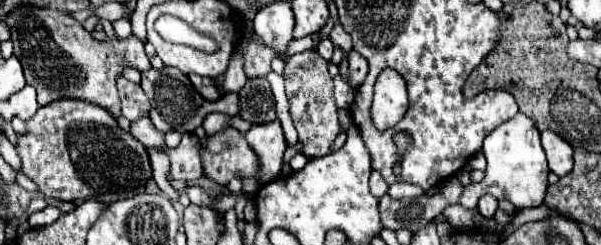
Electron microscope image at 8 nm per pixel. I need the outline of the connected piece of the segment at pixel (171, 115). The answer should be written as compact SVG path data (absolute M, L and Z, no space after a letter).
M164 67L162 71L150 69L142 73L142 89L146 97L150 99L150 121L154 127L162 133L168 131L180 131L180 133L192 133L196 127L200 127L208 113L226 113L236 115L238 111L238 93L226 93L218 101L206 101L190 83L190 79L176 71L176 67Z

